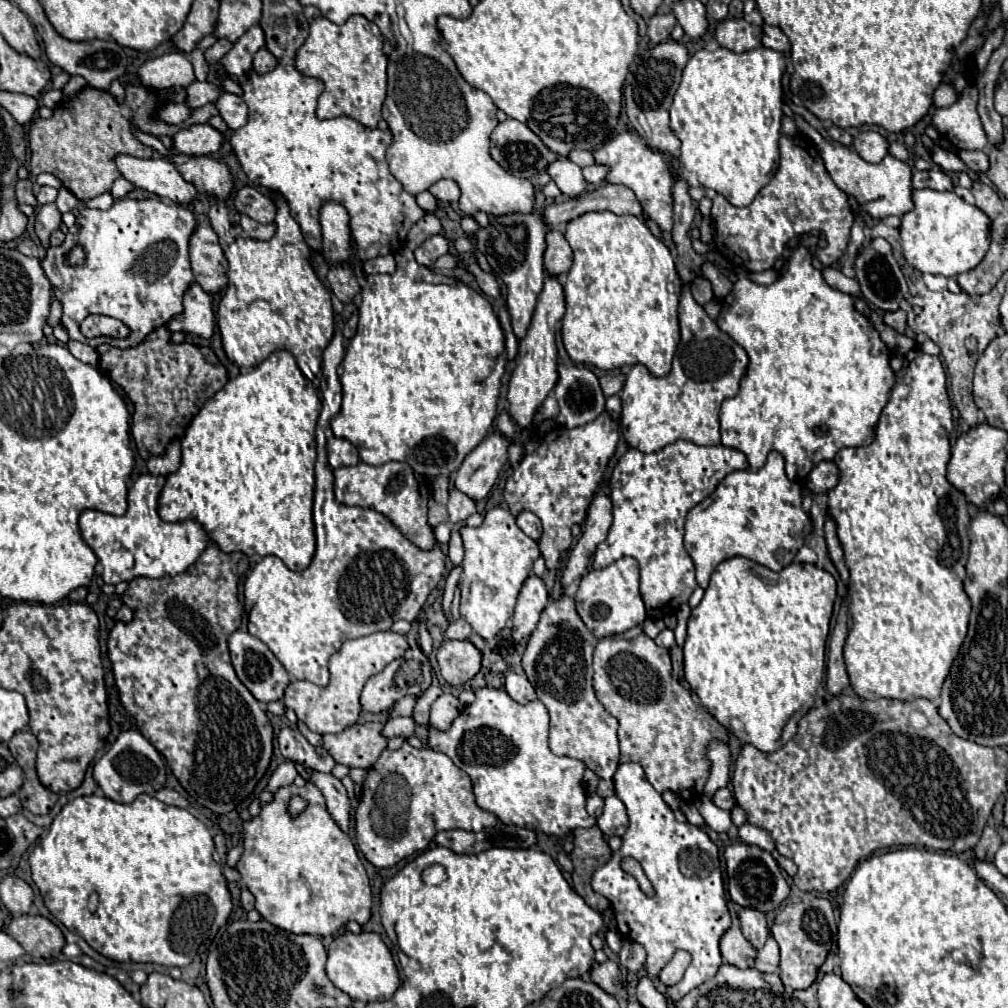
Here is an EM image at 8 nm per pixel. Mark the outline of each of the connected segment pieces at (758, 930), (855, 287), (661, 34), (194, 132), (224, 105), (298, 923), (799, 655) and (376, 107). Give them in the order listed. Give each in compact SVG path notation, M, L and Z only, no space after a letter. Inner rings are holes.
M739 908L739 920L741 920L741 930L743 936L757 948L761 950L767 936L769 936L769 926L767 926L767 916L755 908Z
M823 268L823 278L827 280L827 284L839 292L847 292L851 296L861 296L859 284L855 282L855 278L847 278L841 270L837 268Z
M657 12L657 14L649 20L649 28L647 28L649 42L659 44L659 42L669 40L669 36L671 36L671 30L673 30L675 22L677 22L677 20L675 20L675 16L673 16L673 14Z
M193 124L177 132L173 144L175 150L185 156L207 156L219 152L223 144L223 134L211 124Z
M223 92L215 106L231 130L237 130L247 122L247 104L239 96Z
M307 782L303 788L295 784L283 786L273 794L271 802L261 806L261 812L243 824L245 830L245 850L235 870L241 874L239 886L255 896L255 908L261 916L293 934L313 934L313 936L333 936L349 920L357 920L361 926L371 916L371 886L367 872L357 856L351 838L339 828L327 810L325 796L321 790ZM293 796L305 800L305 810L297 816L289 814L289 802Z
M729 558L725 562L721 562L709 582L709 588L705 590L703 600L699 602L697 608L693 608L691 618L687 622L687 638L685 638L685 646L683 646L683 654L685 654L685 678L691 686L691 690L699 696L701 704L709 710L709 714L723 726L727 728L733 736L737 736L739 740L753 744L755 748L759 748L761 752L775 752L779 750L789 738L795 736L797 732L797 722L801 720L801 716L813 706L815 700L815 692L824 680L826 668L826 642L827 634L829 634L829 622L831 622L831 614L833 614L833 604L837 598L837 582L835 578L827 572L817 568L815 564L789 564L787 568L783 568L781 572L773 572L749 558Z
M325 16L311 20L309 36L297 52L295 66L305 76L315 76L325 84L325 92L319 96L317 104L317 118L351 116L369 128L375 128L381 122L381 106L387 90L387 56L381 48L383 36L377 24L363 16L351 16L341 26Z

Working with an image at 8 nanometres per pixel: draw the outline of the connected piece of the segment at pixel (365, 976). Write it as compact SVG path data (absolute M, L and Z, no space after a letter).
M345 930L329 944L329 956L327 956L327 976L329 980L341 988L345 994L349 994L353 1000L361 1002L373 1002L373 1000L387 1000L395 994L399 988L399 972L391 958L389 948L383 944L379 934L361 930L359 934L353 934Z

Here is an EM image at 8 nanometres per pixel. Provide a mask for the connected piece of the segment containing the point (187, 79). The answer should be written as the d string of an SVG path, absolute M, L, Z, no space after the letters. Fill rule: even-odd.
M169 52L155 60L145 62L137 70L137 80L147 90L163 90L163 88L187 88L193 80L193 66L181 52Z

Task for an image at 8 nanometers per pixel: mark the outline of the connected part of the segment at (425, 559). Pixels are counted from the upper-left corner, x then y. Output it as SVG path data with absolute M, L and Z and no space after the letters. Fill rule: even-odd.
M337 326L331 344L323 352L323 378L321 378L321 394L323 394L323 412L319 420L319 454L315 464L315 502L313 502L313 520L315 520L315 536L317 550L311 564L303 572L291 572L277 556L265 556L255 568L247 574L243 594L245 594L245 610L249 616L249 632L257 636L269 650L277 656L277 660L285 666L285 670L293 678L311 680L319 686L325 686L329 680L327 662L333 652L341 648L341 644L349 638L361 638L379 630L389 630L395 620L413 622L427 600L431 588L441 582L445 572L445 556L435 546L433 552L421 552L415 544L411 544L383 514L373 508L346 506L337 504L333 496L333 474L327 466L325 444L323 444L323 426L339 412L341 404L341 384L337 376L337 366L345 356L343 348L343 332Z

